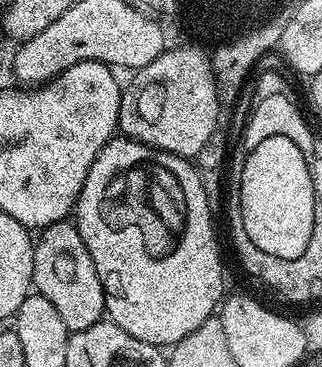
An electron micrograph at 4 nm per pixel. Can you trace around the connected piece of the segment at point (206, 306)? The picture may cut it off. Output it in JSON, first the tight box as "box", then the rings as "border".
{"box":[74,136,226,348],"border":[[[123,136],[112,137],[98,152],[98,156],[82,184],[80,198],[74,207],[74,225],[82,236],[82,244],[86,244],[86,248],[90,252],[90,260],[94,260],[98,280],[102,280],[107,317],[114,324],[118,324],[118,328],[122,328],[122,332],[130,332],[130,336],[134,336],[134,340],[142,340],[151,346],[171,348],[186,336],[190,336],[190,332],[194,332],[194,328],[202,325],[207,318],[213,317],[217,313],[218,307],[225,297],[226,289],[224,290],[224,266],[220,263],[220,242],[216,239],[215,228],[212,227],[212,214],[214,214],[214,210],[206,200],[206,192],[202,188],[200,174],[189,159],[156,150]]]}

